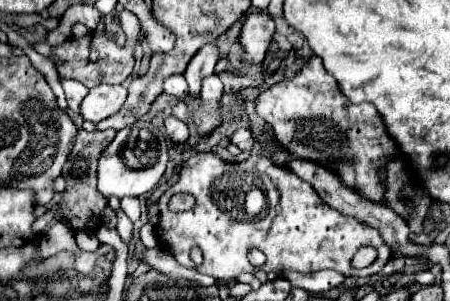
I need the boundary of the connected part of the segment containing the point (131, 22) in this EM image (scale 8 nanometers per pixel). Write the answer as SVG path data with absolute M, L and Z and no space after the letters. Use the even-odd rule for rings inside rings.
M119 16L119 20L121 20L121 28L127 34L127 44L123 48L117 46L115 38L109 36L109 34L105 34L105 32L91 34L91 36L87 34L85 38L71 36L63 44L55 46L53 54L49 58L55 62L55 68L59 72L59 80L65 80L65 78L79 80L87 88L95 88L99 84L123 84L131 76L131 72L133 72L133 64L135 64L133 52L135 52L135 44L137 44L141 26L139 26L139 20L135 16ZM89 50L97 50L99 52L99 60L97 62L89 62L87 60Z

